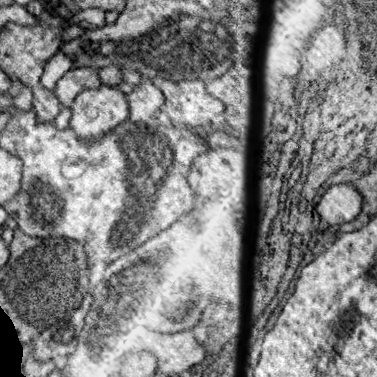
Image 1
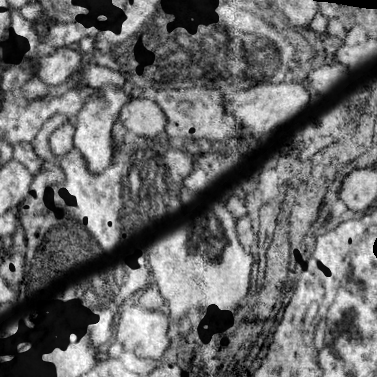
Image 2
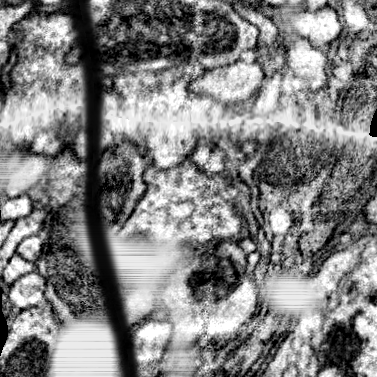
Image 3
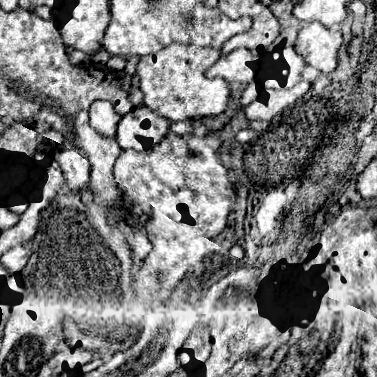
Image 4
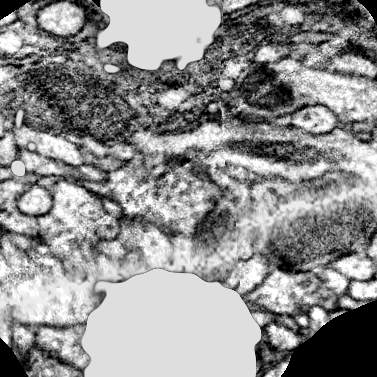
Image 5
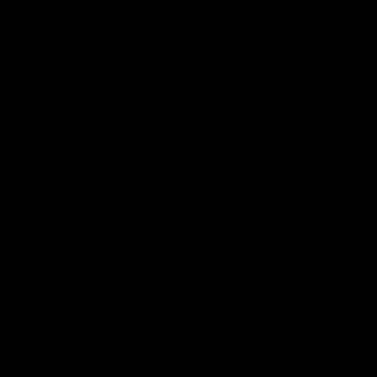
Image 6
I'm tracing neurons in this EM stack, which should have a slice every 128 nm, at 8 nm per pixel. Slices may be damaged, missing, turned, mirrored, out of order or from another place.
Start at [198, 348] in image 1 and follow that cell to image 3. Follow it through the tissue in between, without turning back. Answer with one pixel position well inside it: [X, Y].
[149, 343]

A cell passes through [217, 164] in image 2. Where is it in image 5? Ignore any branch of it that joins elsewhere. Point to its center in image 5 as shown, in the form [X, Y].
[153, 245]

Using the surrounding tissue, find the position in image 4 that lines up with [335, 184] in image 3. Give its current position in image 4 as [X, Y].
[316, 170]

